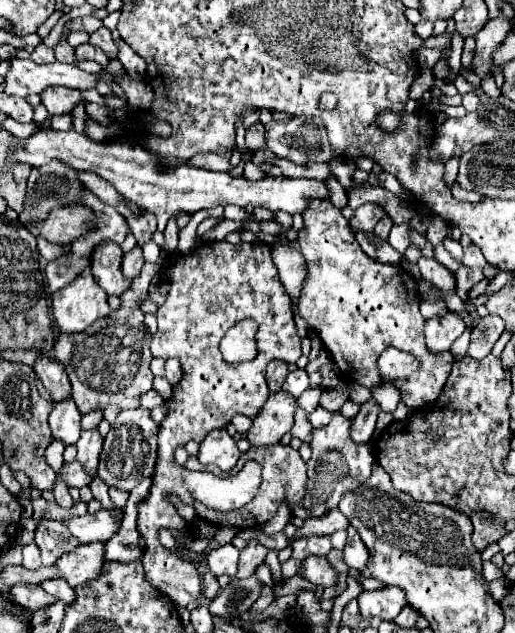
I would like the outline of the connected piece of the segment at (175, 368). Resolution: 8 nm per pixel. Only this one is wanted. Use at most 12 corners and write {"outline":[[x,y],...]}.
{"outline":[[167,359],[165,369],[171,385],[181,379],[181,365],[177,359]]}

